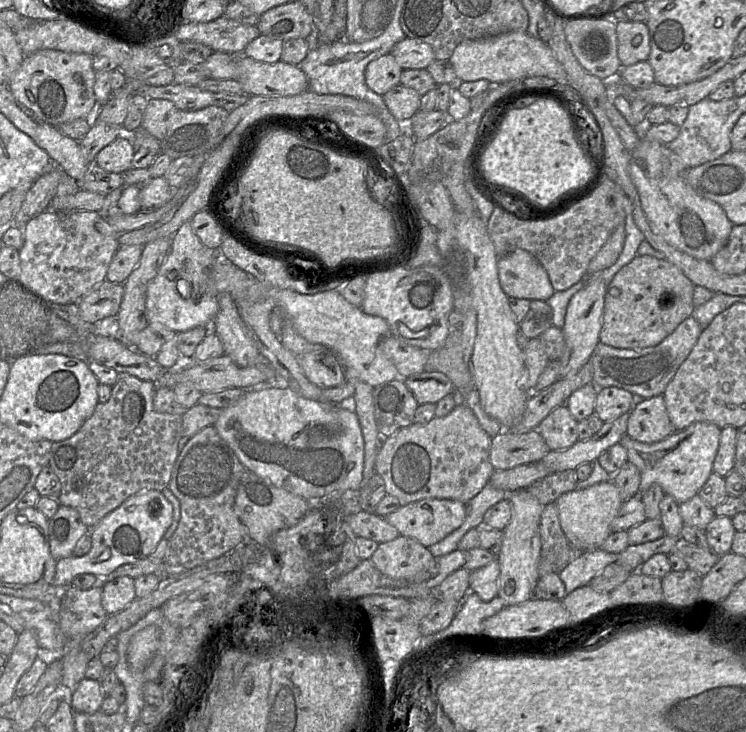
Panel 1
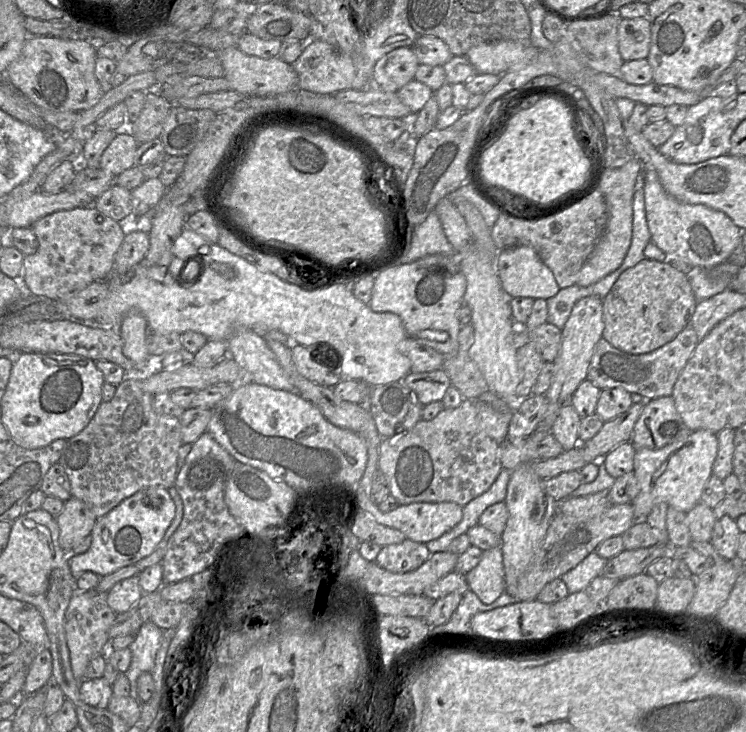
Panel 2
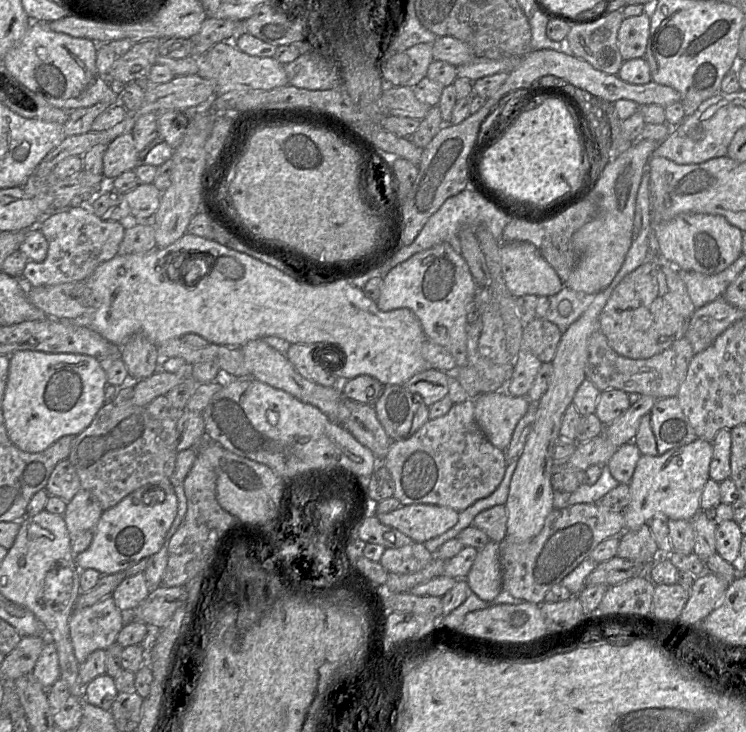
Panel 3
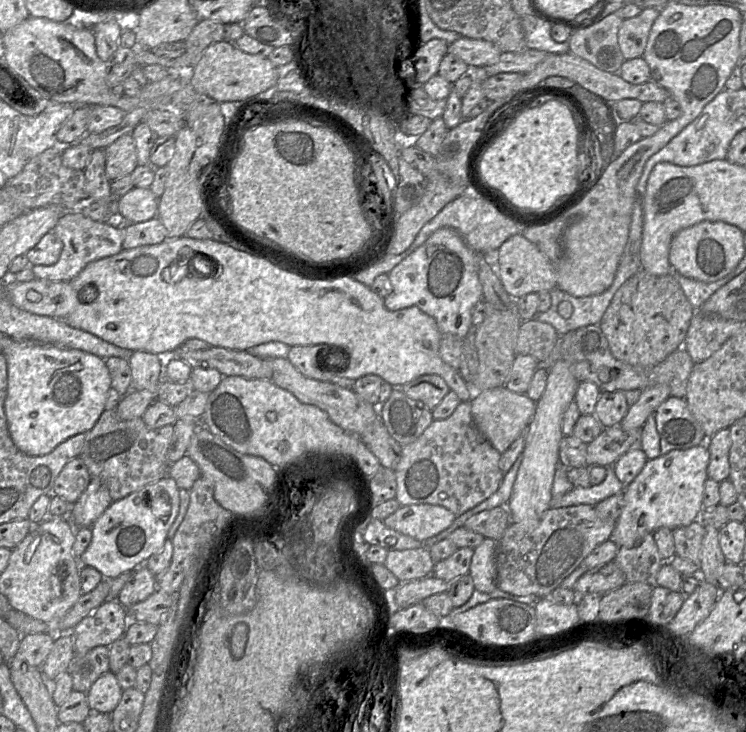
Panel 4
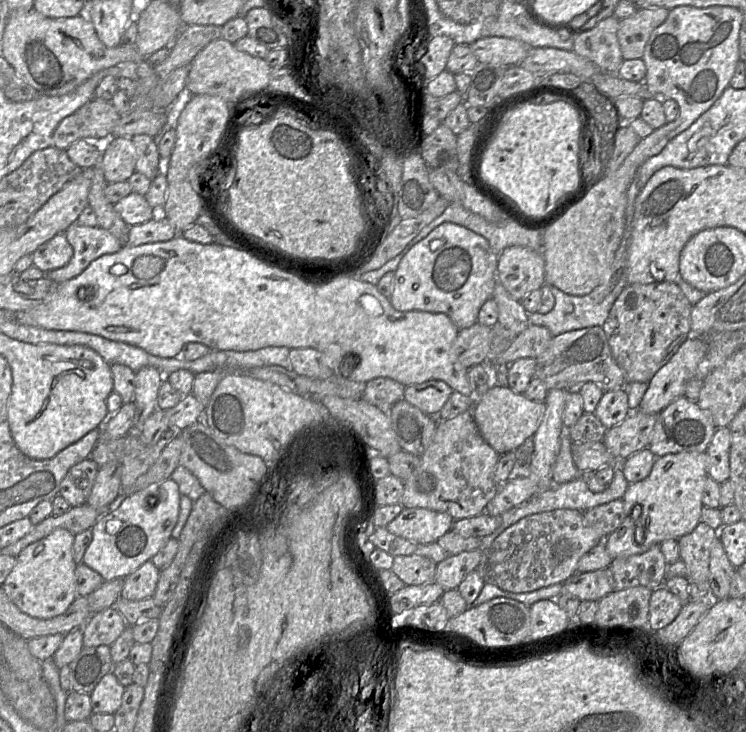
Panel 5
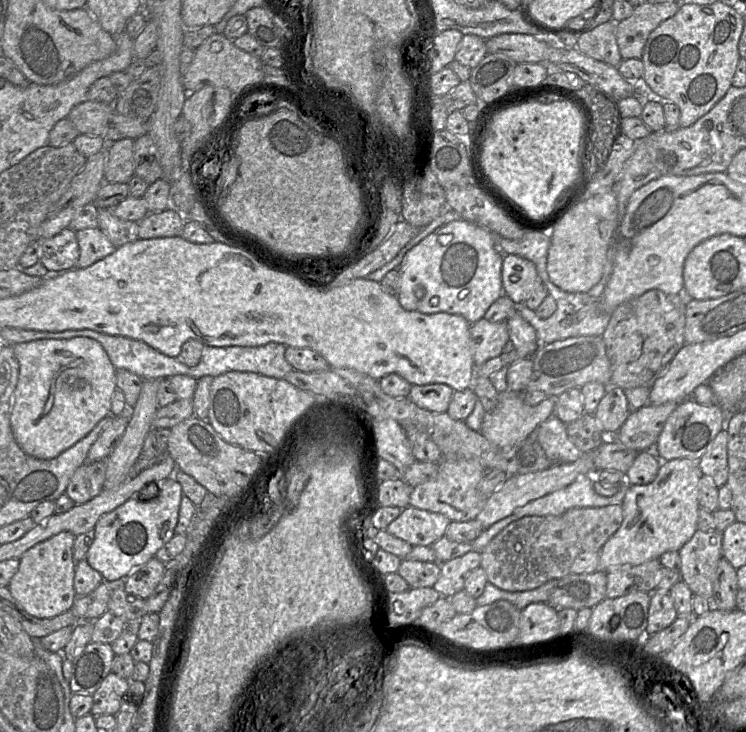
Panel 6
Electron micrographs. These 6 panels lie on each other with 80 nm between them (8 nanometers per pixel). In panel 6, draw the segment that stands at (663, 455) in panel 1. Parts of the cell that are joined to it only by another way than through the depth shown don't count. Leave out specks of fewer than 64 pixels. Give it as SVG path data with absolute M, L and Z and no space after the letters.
M686 458L662 461L656 478L646 485L629 485L624 497L620 528L599 551L597 571L607 572L625 564L640 565L669 551L679 551L697 529L699 481L698 460Z

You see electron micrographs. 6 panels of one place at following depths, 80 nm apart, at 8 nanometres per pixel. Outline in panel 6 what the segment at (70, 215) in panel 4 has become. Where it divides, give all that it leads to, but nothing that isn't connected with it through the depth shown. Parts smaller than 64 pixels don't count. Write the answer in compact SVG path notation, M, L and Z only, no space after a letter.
M98 227L76 231L76 237L79 245L79 259L75 268L89 267L117 249Z

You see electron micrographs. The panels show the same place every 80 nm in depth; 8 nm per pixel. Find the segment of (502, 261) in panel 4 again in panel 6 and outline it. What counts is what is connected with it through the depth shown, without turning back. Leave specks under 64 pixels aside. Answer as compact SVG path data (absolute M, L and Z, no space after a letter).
M505 255L501 269L503 294L515 304L523 304L538 280L535 265L517 255Z

